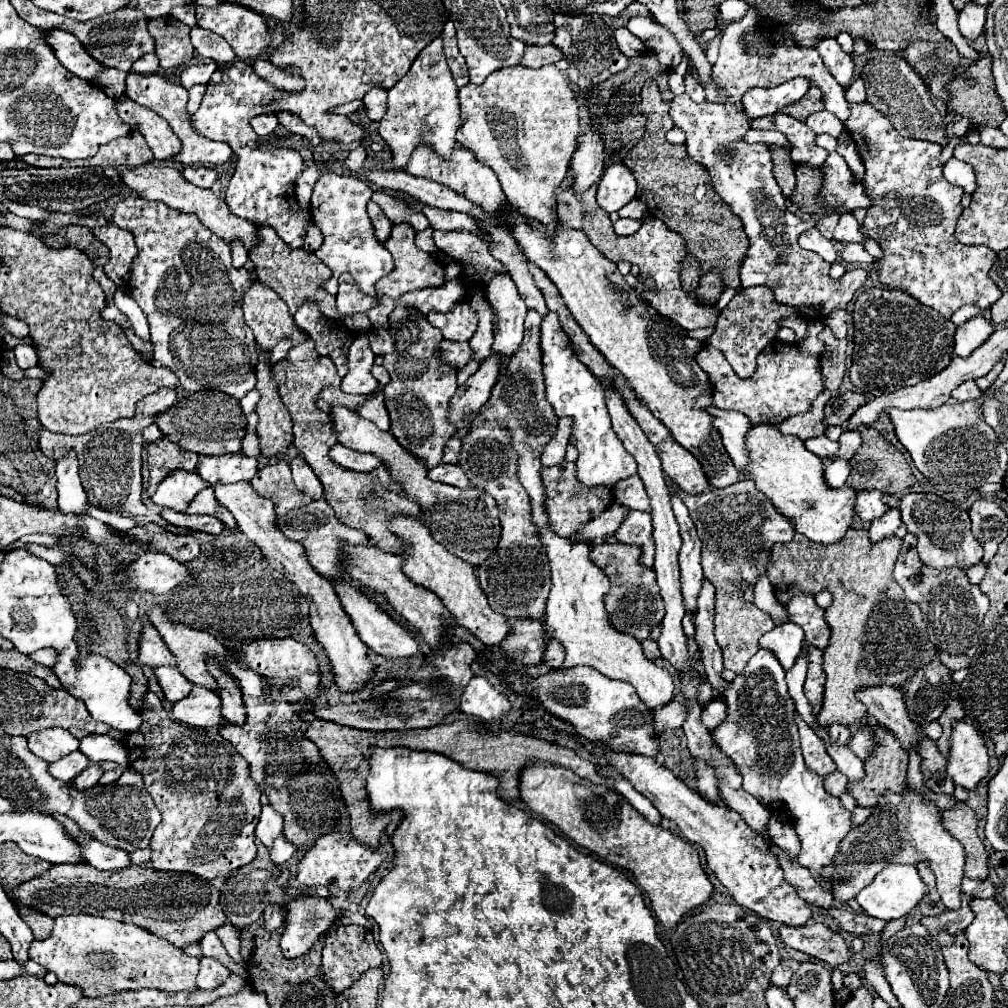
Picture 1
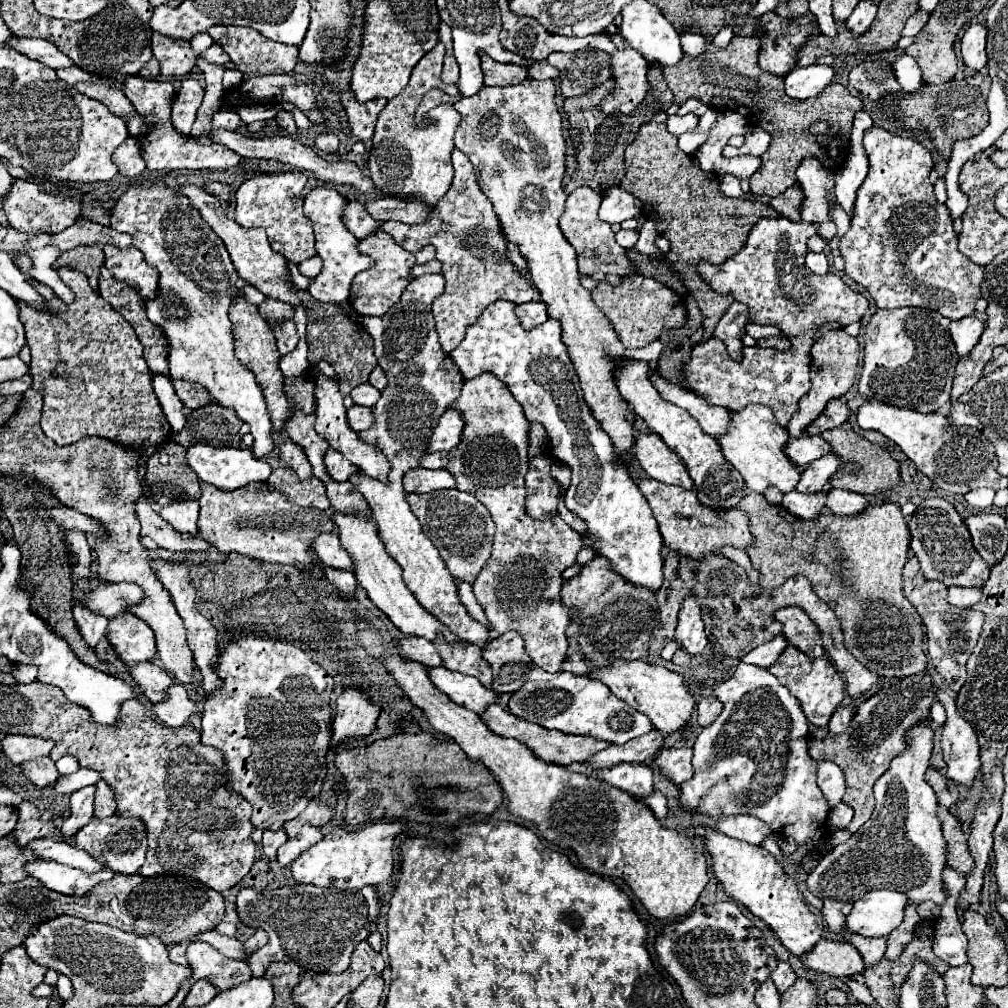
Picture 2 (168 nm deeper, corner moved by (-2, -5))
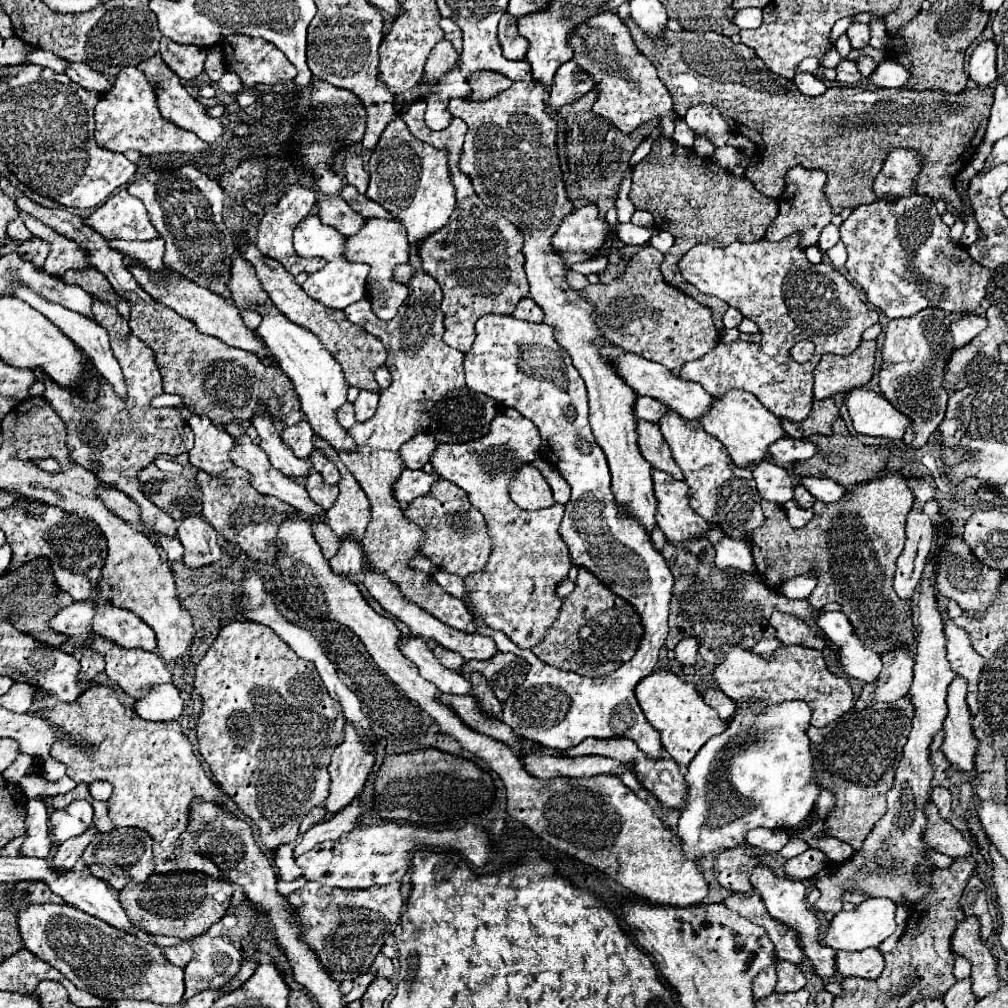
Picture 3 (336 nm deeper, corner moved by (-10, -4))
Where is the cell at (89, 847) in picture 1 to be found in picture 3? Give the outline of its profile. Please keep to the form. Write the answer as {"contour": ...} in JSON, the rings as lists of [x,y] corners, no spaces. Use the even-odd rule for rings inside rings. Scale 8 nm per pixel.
{"contour":[[[31,799],[27,803],[27,839],[21,847],[21,855],[29,857],[45,857],[49,859],[51,855],[51,837],[49,837],[49,827],[47,827],[47,809],[41,799]]]}

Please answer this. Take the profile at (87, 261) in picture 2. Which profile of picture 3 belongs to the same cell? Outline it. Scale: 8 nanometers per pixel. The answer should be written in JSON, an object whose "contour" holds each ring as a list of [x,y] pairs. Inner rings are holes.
{"contour":[[[85,267],[85,269],[71,269],[63,275],[63,279],[67,283],[73,283],[73,285],[79,285],[83,287],[87,293],[91,295],[97,295],[99,299],[103,299],[105,303],[111,303],[125,319],[127,319],[127,313],[129,313],[129,307],[127,303],[123,303],[123,299],[113,291],[111,283],[107,281],[107,277],[95,269],[95,267]]]}

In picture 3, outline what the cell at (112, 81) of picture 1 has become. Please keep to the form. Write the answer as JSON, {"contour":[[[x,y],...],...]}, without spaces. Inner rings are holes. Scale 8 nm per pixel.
{"contour":[[[37,49],[27,61],[29,63],[37,63],[37,65],[45,65],[45,67],[57,71],[57,73],[65,73],[67,67],[69,67],[69,61],[67,59],[61,59],[61,57],[53,55],[53,53],[47,53],[43,49]]]}

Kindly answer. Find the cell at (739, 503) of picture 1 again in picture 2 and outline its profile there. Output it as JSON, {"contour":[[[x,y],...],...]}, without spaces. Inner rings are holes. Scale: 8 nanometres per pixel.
{"contour":[[[643,478],[639,482],[639,490],[649,502],[653,516],[657,520],[657,528],[661,532],[663,544],[669,550],[677,550],[693,558],[703,558],[705,552],[719,552],[719,548],[725,544],[745,550],[747,544],[753,542],[753,536],[749,532],[749,518],[739,508],[733,508],[733,510],[705,508],[699,504],[695,490],[669,486],[651,478]]]}

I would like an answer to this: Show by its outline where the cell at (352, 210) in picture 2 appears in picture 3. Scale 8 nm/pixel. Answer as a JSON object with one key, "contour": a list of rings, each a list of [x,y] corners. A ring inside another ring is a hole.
{"contour":[[[339,195],[321,201],[317,213],[327,225],[331,225],[331,227],[335,225],[335,229],[339,229],[347,237],[355,235],[365,223],[365,219],[357,211],[353,211],[347,205],[347,201],[343,201]]]}

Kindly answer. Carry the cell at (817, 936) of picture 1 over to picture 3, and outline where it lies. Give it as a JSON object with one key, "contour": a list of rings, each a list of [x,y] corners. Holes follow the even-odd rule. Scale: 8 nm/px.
{"contour":[[[877,949],[837,951],[837,973],[841,977],[875,979],[883,971],[883,955]]]}

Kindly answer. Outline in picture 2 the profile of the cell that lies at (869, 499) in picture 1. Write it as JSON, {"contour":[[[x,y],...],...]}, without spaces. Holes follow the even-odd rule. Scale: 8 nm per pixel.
{"contour":[[[827,490],[827,500],[825,508],[833,514],[859,514],[867,506],[867,496],[855,494],[849,490]]]}

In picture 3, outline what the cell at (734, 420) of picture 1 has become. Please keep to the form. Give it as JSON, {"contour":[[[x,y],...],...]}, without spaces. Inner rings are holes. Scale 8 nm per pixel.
{"contour":[[[607,349],[603,351],[603,355],[607,355],[613,365],[617,367],[619,375],[627,381],[627,385],[631,385],[639,395],[649,395],[661,403],[665,403],[669,409],[677,411],[681,417],[697,421],[701,419],[713,405],[713,397],[699,385],[699,383],[691,383],[691,381],[683,381],[679,377],[675,377],[669,369],[665,369],[663,365],[643,359],[639,355],[631,355],[629,351],[625,353],[623,349]]]}

